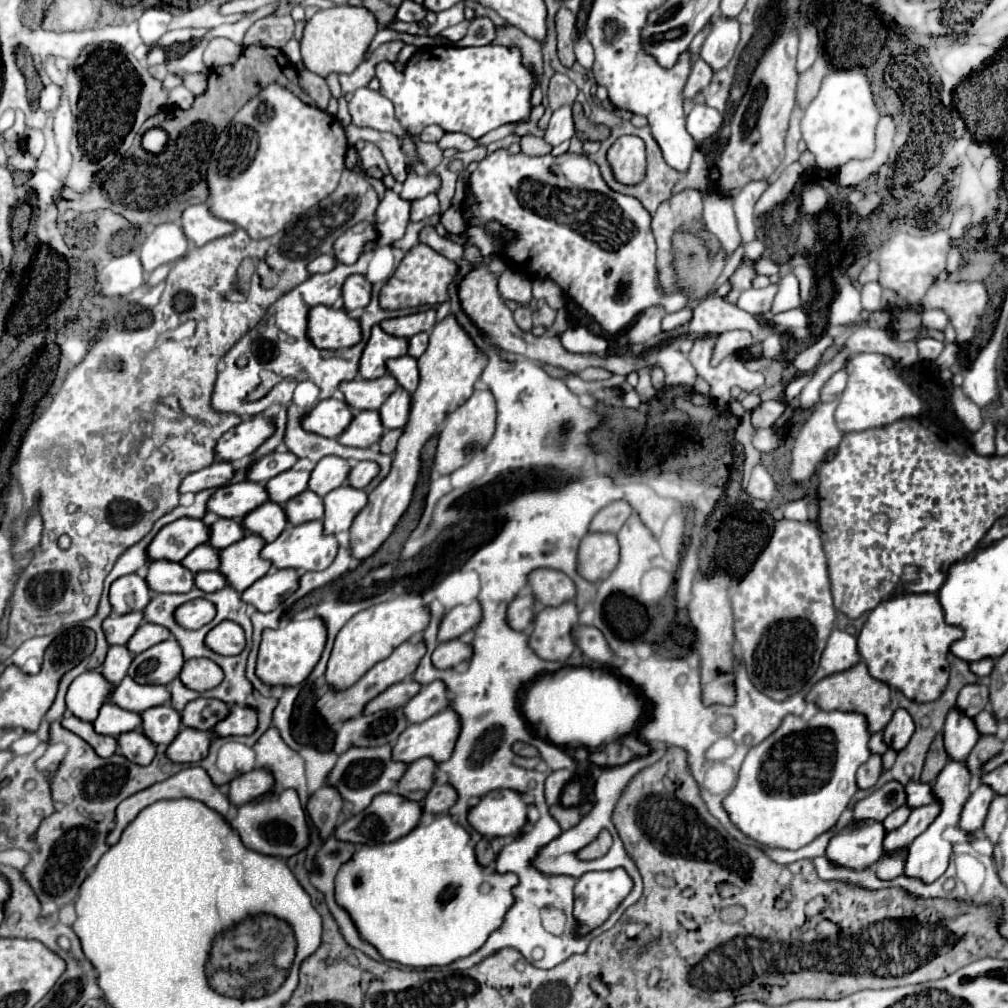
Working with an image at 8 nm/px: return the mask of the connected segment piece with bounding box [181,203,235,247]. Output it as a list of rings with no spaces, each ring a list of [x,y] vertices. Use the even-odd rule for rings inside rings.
[[[207,203],[187,207],[187,211],[181,217],[181,225],[183,225],[183,231],[185,231],[187,239],[191,243],[195,243],[197,247],[201,247],[201,245],[205,245],[205,243],[209,243],[217,237],[231,235],[235,231],[235,225],[215,217],[209,211]]]

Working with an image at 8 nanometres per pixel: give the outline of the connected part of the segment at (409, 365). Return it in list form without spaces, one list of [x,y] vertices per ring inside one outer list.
[[[403,355],[399,359],[391,359],[391,363],[387,363],[387,371],[391,375],[395,375],[397,383],[405,389],[405,391],[415,391],[417,383],[419,383],[419,367],[417,367],[417,359],[411,355]]]

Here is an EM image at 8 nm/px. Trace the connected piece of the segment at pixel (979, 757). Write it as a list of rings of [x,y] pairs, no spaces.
[[[981,735],[981,739],[967,757],[967,767],[971,767],[971,773],[981,773],[981,765],[995,757],[1001,749],[1003,741],[999,741],[995,735]]]

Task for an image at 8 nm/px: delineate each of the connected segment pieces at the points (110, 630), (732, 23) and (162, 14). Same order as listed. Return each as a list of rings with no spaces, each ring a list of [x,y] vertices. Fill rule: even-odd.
[[[135,611],[135,613],[127,613],[127,615],[109,615],[103,621],[103,631],[107,635],[107,643],[109,645],[125,645],[133,633],[141,627],[143,623],[143,611]]]
[[[713,15],[709,19],[711,31],[707,33],[703,47],[701,47],[701,59],[711,63],[715,71],[723,69],[739,43],[739,21],[723,15]]]
[[[163,7],[147,9],[139,19],[139,33],[147,45],[155,45],[163,33],[167,33],[173,15]]]

